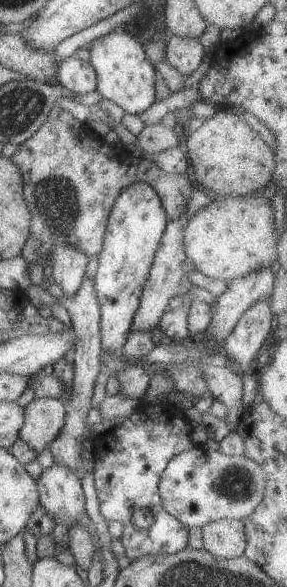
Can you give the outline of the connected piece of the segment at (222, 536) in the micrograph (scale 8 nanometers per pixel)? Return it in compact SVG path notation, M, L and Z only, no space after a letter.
M222 519L200 528L202 548L207 553L225 559L243 556L247 543L242 521Z

